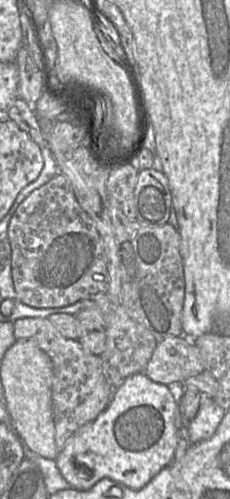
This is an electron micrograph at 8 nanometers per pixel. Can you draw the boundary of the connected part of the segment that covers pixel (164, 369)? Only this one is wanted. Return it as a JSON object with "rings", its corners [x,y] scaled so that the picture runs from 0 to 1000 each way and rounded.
{"rings":[[[735,675],[691,685],[622,747],[665,766],[739,772],[891,743],[870,699],[822,675]]]}

